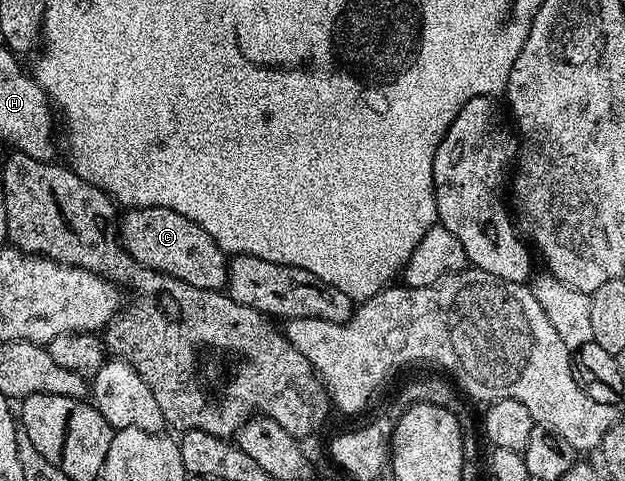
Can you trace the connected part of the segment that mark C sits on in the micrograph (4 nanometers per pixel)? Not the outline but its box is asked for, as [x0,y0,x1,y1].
[119,209,229,290]

